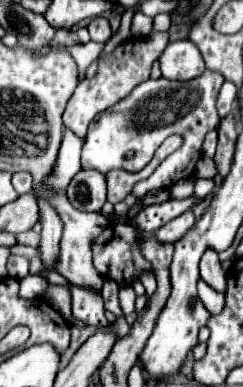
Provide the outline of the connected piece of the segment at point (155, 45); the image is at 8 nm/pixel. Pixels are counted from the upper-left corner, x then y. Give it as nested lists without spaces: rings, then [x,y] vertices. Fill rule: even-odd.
[[[151,33],[149,39],[127,39],[125,43],[121,43],[111,55],[103,57],[99,61],[99,69],[97,75],[93,79],[85,79],[83,83],[77,85],[73,97],[67,103],[67,109],[63,113],[63,123],[65,127],[73,129],[81,139],[85,139],[87,133],[87,125],[105,109],[109,109],[111,105],[117,103],[117,99],[123,99],[125,93],[129,95],[129,91],[139,85],[141,81],[149,79],[151,73],[151,65],[153,61],[161,55],[161,51],[167,47],[169,43],[169,35],[167,33]]]

